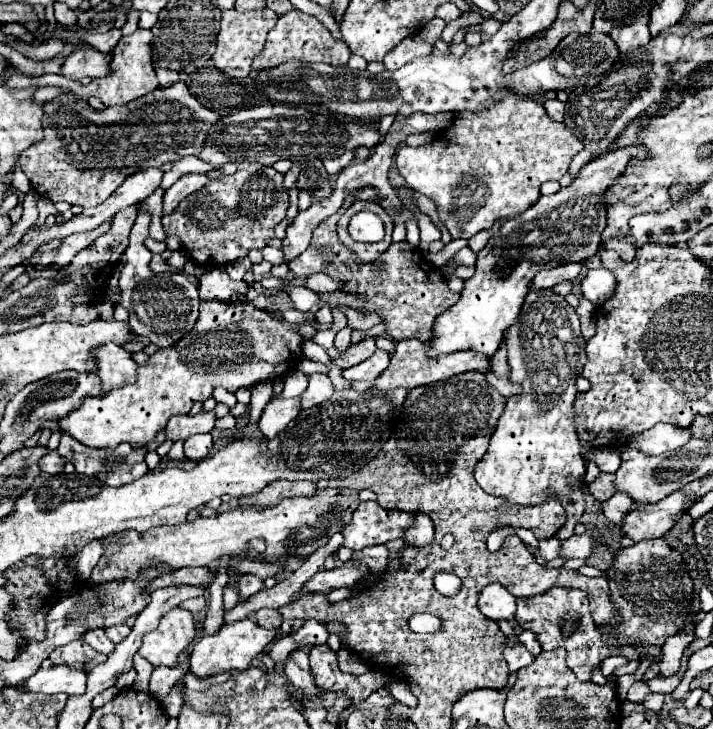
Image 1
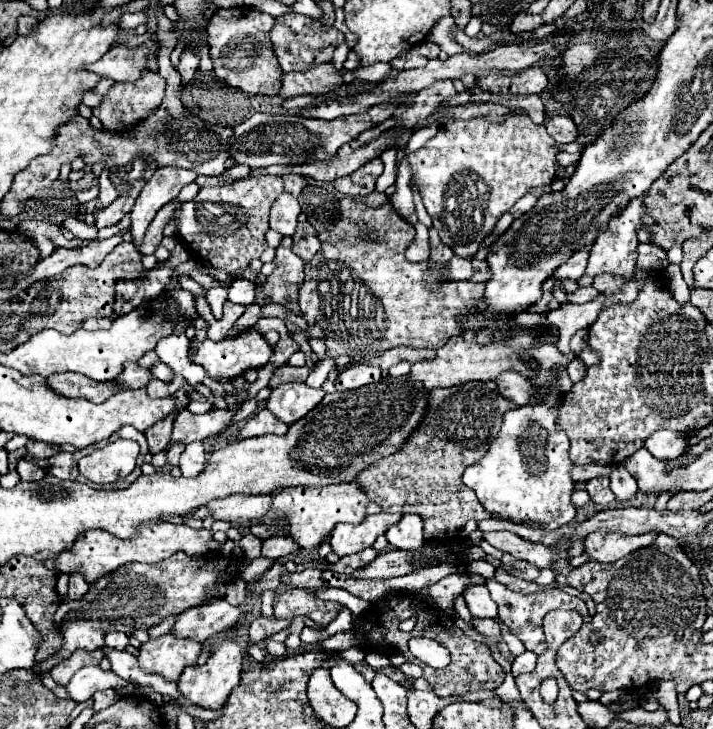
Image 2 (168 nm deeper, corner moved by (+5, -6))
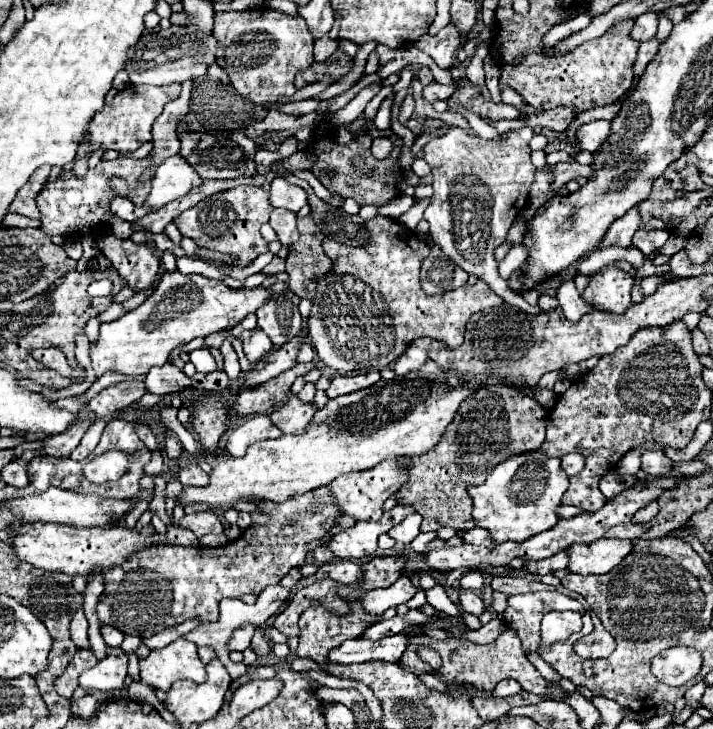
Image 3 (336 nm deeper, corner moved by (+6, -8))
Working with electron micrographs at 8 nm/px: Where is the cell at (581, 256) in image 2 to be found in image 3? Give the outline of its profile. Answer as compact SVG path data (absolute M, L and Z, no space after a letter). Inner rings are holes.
M634 207L634 209L630 209L630 213L626 213L618 221L614 221L610 233L606 233L606 237L602 239L602 243L596 249L606 249L610 245L630 247L632 237L638 231L638 227L640 227L640 215L638 215L638 207Z

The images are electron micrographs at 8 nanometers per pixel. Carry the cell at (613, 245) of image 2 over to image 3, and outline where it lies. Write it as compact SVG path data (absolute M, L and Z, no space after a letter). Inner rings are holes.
M610 263L590 277L590 283L584 289L582 297L590 301L596 309L624 313L632 305L630 301L632 287L634 277L616 267L616 263Z

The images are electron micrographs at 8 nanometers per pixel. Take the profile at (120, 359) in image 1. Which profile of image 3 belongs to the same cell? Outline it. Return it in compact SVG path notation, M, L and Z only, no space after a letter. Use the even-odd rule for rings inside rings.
M170 363L150 369L144 385L146 385L146 391L158 393L158 395L170 395L186 387L192 387L190 377L186 377L184 371L180 371L176 365L170 365Z

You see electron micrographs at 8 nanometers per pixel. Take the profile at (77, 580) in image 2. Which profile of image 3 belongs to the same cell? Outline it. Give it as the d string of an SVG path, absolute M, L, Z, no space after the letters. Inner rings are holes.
M76 609L76 613L72 615L72 621L70 621L70 635L76 643L78 649L86 649L90 647L88 643L88 621L86 621L86 615L84 615L84 609Z

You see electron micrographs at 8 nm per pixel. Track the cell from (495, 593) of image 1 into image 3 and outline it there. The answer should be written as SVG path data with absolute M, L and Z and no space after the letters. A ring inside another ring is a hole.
M460 591L460 607L466 611L466 613L472 613L472 615L482 615L484 613L484 601L478 593L474 591Z

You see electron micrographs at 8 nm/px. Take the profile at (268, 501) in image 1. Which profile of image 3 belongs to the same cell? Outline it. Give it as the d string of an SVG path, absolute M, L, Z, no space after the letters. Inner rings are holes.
M200 511L200 513L192 513L192 515L184 515L180 519L180 527L186 527L190 531L194 531L196 537L202 537L206 533L222 533L222 523L220 523L220 513L212 511Z

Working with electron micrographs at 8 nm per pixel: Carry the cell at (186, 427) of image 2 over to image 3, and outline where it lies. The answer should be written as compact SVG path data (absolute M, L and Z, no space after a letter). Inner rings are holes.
M314 361L310 363L298 363L286 373L278 375L276 379L270 379L268 383L260 385L258 389L250 389L238 395L238 399L232 405L232 413L236 417L246 417L246 415L256 415L256 413L268 413L274 405L282 403L286 399L286 393L290 393L290 385L298 375L308 373L314 369Z

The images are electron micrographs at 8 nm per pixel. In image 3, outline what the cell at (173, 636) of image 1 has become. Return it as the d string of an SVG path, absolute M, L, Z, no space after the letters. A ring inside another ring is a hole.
M176 639L164 649L154 649L140 661L140 679L156 689L168 691L178 679L206 681L204 663L198 659L196 645L186 639Z

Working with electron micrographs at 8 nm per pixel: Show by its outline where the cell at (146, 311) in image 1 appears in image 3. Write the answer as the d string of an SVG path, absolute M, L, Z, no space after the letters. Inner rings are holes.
M174 155L166 159L152 177L152 189L144 201L144 207L158 209L164 203L180 199L200 183L202 179L198 177L198 173L190 169L190 165L186 165L186 161L182 161L178 155Z

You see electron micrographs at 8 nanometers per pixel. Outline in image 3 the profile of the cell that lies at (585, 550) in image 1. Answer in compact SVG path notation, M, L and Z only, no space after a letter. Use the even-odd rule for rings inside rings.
M474 527L474 529L468 529L468 531L462 531L460 537L470 543L470 545L482 545L482 547L488 547L488 549L494 549L494 541L490 537L490 533L482 527Z

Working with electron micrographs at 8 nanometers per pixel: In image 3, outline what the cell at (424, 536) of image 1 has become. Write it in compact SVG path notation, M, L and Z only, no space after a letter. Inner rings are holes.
M418 513L408 515L400 525L388 531L388 535L398 543L398 545L408 545L416 535L420 535L420 521L422 517Z

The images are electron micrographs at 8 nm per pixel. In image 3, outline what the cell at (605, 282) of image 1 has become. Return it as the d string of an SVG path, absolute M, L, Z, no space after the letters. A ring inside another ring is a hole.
M564 281L560 287L558 287L558 293L556 293L556 299L564 311L564 317L568 321L578 321L582 315L586 315L588 311L594 309L592 303L584 301L584 297L578 293L578 289L574 287L572 281Z

